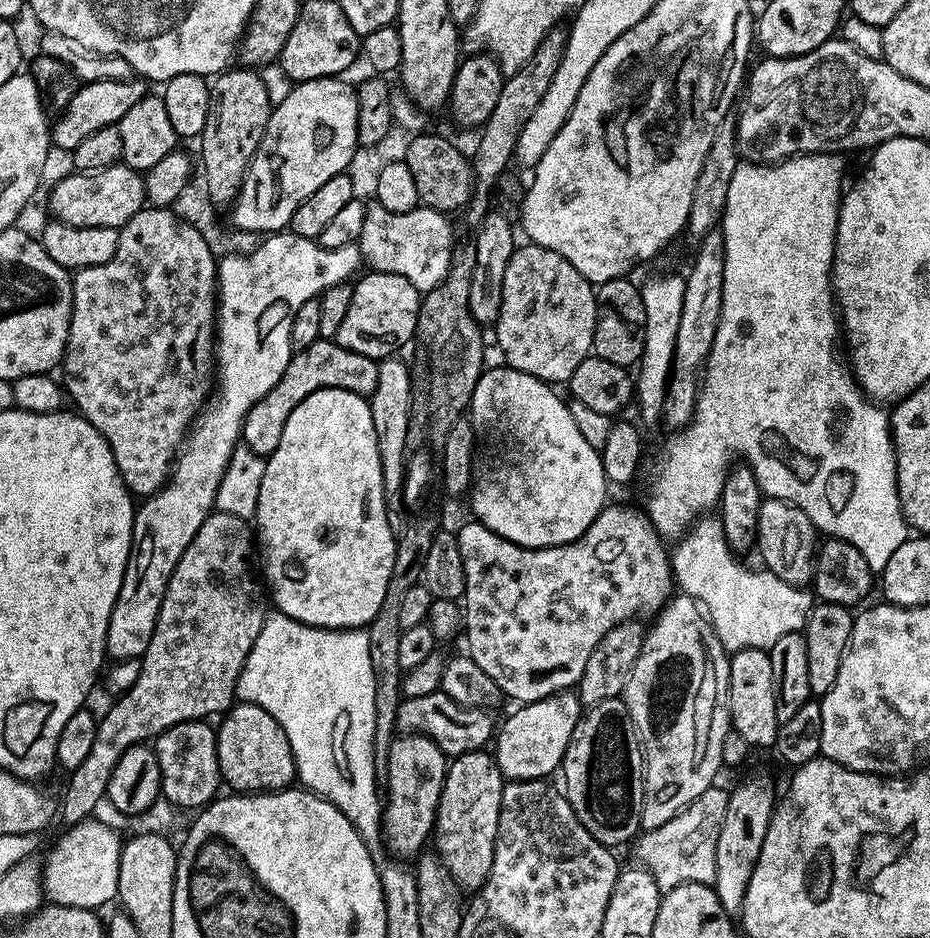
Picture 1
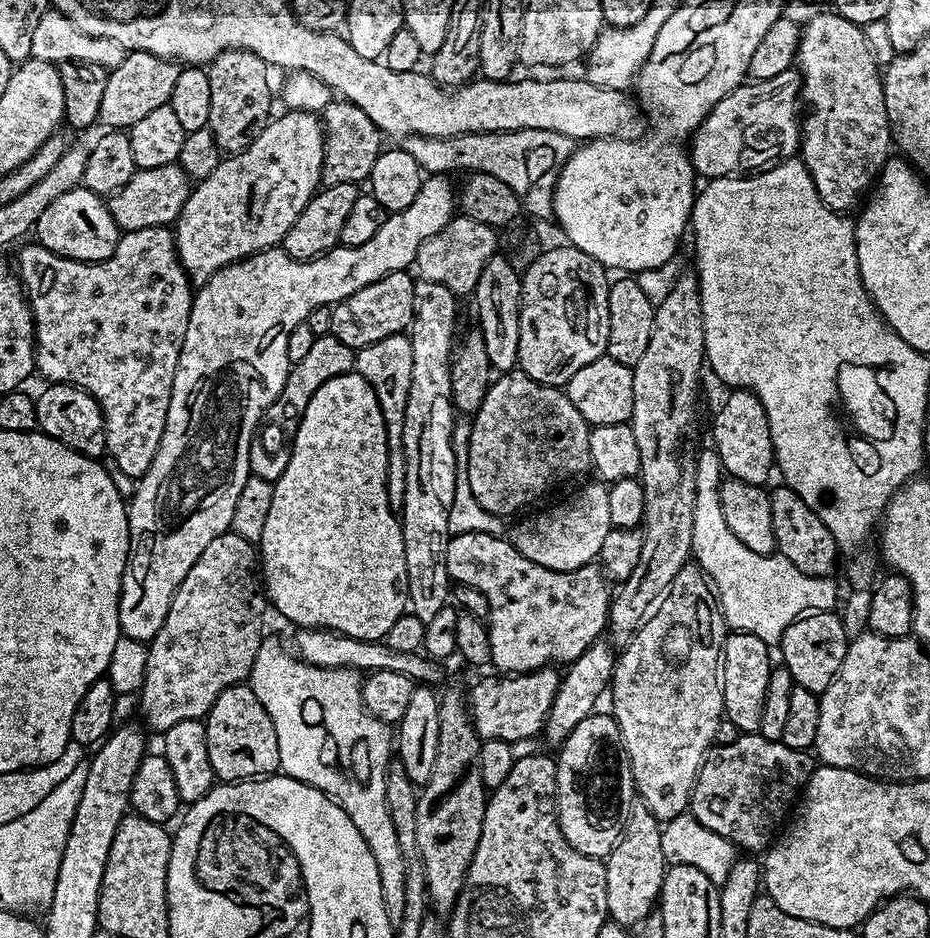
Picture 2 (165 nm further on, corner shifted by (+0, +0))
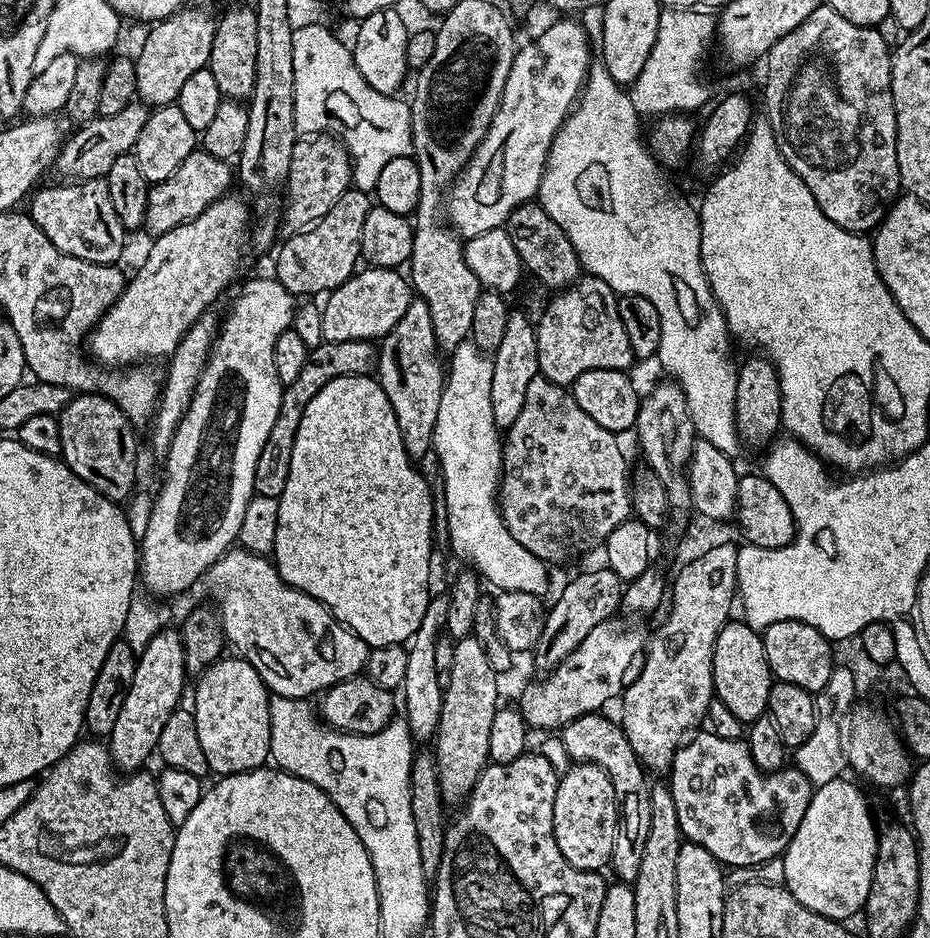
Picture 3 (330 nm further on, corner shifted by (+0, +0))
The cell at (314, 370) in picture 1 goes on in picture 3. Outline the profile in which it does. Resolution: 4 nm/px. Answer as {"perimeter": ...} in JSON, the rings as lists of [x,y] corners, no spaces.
{"perimeter":[[[325,340],[317,348],[309,351],[308,364],[302,370],[302,374],[298,374],[298,378],[294,378],[294,382],[290,382],[284,388],[278,418],[274,418],[270,438],[266,438],[262,446],[262,454],[258,454],[258,466],[254,466],[254,486],[252,487],[255,495],[279,500],[282,490],[286,490],[286,478],[290,478],[290,458],[294,454],[294,438],[298,434],[298,426],[302,422],[302,414],[310,398],[314,398],[314,394],[318,394],[318,390],[322,390],[322,386],[326,386],[326,382],[334,378],[366,376],[375,373],[377,368],[378,348],[371,340],[351,340],[350,342]]]}

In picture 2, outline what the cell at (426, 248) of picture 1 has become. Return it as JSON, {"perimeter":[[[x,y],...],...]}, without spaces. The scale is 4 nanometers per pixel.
{"perimeter":[[[463,214],[457,215],[448,227],[427,240],[418,250],[415,271],[420,271],[423,279],[446,286],[446,290],[453,292],[457,298],[471,297],[489,258],[497,255],[496,236],[497,229],[491,224],[483,224]]]}

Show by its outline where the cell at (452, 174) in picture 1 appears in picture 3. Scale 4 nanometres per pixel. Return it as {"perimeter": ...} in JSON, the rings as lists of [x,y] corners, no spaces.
{"perimeter":[[[540,203],[518,205],[510,214],[506,227],[529,277],[541,280],[550,290],[563,290],[580,279],[580,259],[574,246],[570,246],[570,238],[562,234],[562,226],[558,226],[558,222],[546,214]]]}

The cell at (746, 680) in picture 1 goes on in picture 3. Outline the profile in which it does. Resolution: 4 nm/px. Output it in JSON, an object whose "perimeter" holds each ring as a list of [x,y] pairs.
{"perimeter":[[[729,619],[714,642],[712,687],[715,699],[726,702],[726,706],[738,719],[751,722],[767,713],[773,683],[774,677],[766,662],[761,633],[751,628],[743,619]]]}

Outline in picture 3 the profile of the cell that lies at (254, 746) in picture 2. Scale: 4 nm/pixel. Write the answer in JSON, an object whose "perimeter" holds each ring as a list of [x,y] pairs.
{"perimeter":[[[239,658],[215,660],[198,676],[196,725],[209,769],[217,777],[262,768],[270,760],[270,691],[258,670]]]}

